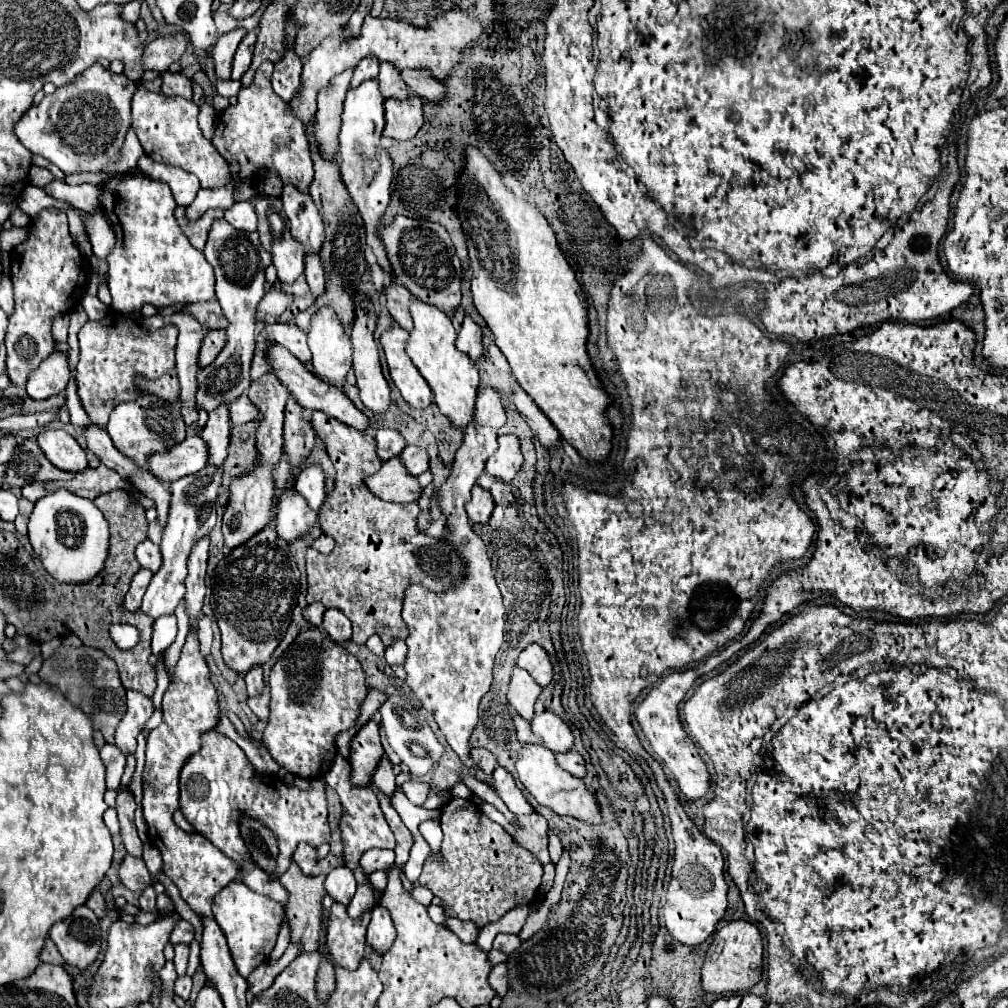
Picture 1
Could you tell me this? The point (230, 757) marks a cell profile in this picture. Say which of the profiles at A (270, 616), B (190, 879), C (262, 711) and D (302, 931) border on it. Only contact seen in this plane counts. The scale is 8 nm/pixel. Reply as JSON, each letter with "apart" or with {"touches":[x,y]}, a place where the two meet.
{"A":"apart","B":{"touches":[186,762]},"C":"apart","D":{"touches":[286,870]}}

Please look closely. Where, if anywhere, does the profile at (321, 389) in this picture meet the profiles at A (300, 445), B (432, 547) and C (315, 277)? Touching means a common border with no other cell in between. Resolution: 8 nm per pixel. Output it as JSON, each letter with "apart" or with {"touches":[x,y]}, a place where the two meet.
{"A":{"touches":[299,403]},"B":{"touches":[340,421]},"C":"apart"}

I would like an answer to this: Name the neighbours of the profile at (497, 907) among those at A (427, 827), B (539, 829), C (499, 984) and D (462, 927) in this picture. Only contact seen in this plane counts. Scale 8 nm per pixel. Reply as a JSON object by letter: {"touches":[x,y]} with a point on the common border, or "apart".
{"A":{"touches":[440,845]},"B":{"touches":[510,835]},"C":"apart","D":{"touches":[469,920]}}

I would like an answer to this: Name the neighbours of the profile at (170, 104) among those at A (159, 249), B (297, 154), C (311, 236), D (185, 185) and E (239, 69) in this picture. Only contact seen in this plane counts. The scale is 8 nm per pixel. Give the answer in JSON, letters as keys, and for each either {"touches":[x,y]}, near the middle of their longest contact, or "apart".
{"A":"apart","B":{"touches":[226,163]},"C":"apart","D":{"touches":[175,166]},"E":"apart"}

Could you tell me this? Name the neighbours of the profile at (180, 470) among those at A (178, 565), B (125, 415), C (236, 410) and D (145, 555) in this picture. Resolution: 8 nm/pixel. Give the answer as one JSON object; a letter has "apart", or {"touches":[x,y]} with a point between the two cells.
{"A":{"touches":[193,472]},"B":{"touches":[167,451]},"C":"apart","D":"apart"}

